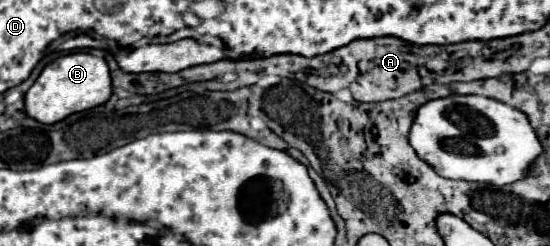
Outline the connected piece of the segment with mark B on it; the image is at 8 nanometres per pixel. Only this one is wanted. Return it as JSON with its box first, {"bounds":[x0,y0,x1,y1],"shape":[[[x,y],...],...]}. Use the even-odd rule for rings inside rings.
{"bounds":[26,52,112,124],"shape":[[[74,52],[50,62],[26,92],[26,114],[42,124],[56,124],[74,112],[92,110],[112,96],[112,82],[104,58]]]}

